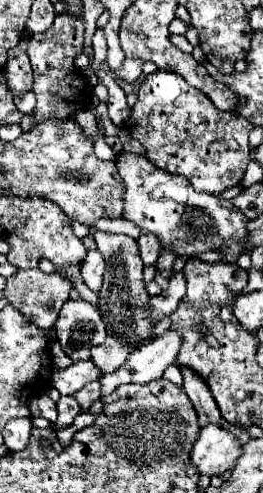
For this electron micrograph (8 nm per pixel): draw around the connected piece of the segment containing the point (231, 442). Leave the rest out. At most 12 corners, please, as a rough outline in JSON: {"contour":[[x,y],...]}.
{"contour":[[201,428],[191,452],[199,474],[235,468],[243,446],[231,432]]}

